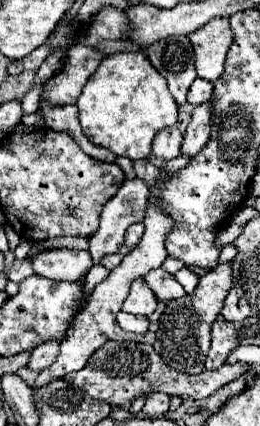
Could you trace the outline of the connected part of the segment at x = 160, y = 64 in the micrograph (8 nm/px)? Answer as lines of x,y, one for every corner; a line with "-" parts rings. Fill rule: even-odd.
170,36
158,40
146,48
146,56
160,74
168,80
170,94
182,106
190,84
196,80
194,70
194,50
188,36

